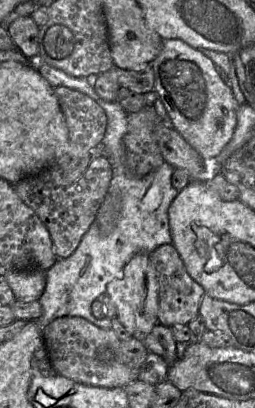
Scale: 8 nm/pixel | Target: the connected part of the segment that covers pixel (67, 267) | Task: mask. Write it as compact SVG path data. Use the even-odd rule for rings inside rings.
M39 59L31 65L52 87L64 86L79 91L93 99L104 110L107 125L102 146L105 158L112 168L112 179L107 193L118 199L120 203L120 217L109 235L102 235L98 224L94 221L75 252L66 259L58 259L46 271L46 286L39 299L43 314L37 321L40 321L40 326L43 329L44 326L57 318L81 317L99 328L111 329L111 319L107 317L95 318L91 312L91 305L100 295L105 293L107 285L118 276L134 255L137 253L150 254L159 246L172 243L168 208L179 192L171 184L174 168L164 162L143 178L133 178L127 175L123 137L127 131L128 114L117 101L107 102L97 95L93 84L97 75L89 75L88 79L70 76Z

